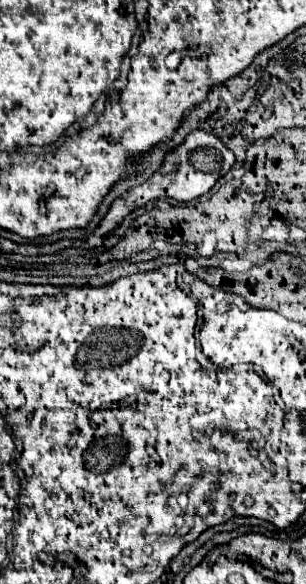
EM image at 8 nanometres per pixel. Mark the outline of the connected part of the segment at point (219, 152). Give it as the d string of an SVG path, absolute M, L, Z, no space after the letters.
M192 131L188 133L186 141L180 143L176 149L168 151L162 165L158 167L158 171L142 185L138 187L132 187L128 189L124 195L120 195L118 199L114 199L114 203L110 205L108 213L104 215L102 223L96 227L96 231L92 233L92 237L88 237L88 245L98 245L100 239L112 231L132 209L136 207L142 207L144 203L152 201L152 199L160 199L160 197L172 197L176 201L192 201L204 193L208 193L214 183L228 173L228 169L234 165L234 155L232 151L228 151L224 147L224 143L216 137L216 135L210 135L210 133L204 133L204 131Z

